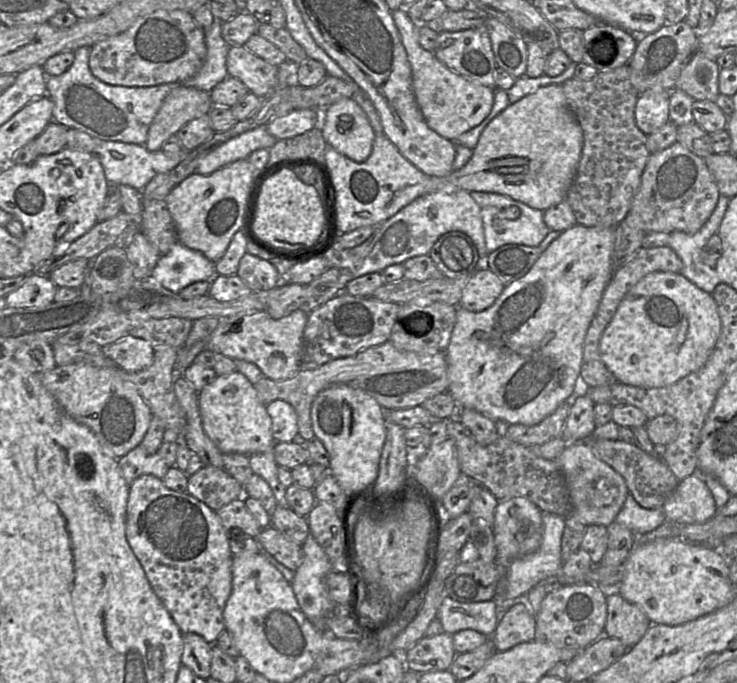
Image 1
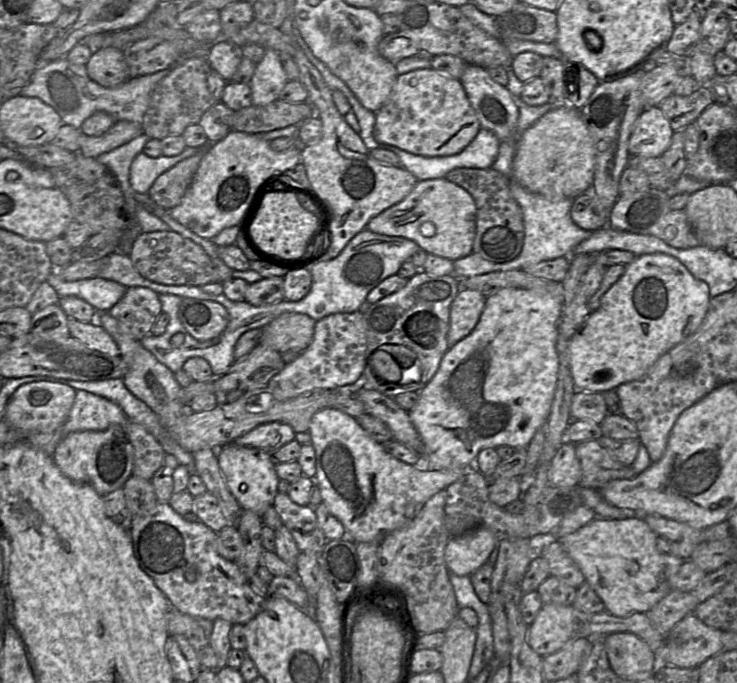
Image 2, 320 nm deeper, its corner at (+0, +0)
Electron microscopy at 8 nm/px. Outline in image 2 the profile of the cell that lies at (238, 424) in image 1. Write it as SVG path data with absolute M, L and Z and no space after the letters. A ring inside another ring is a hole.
M228 443L216 452L220 471L226 485L243 510L250 510L262 517L273 505L278 493L279 478L275 470L273 454L264 450Z

